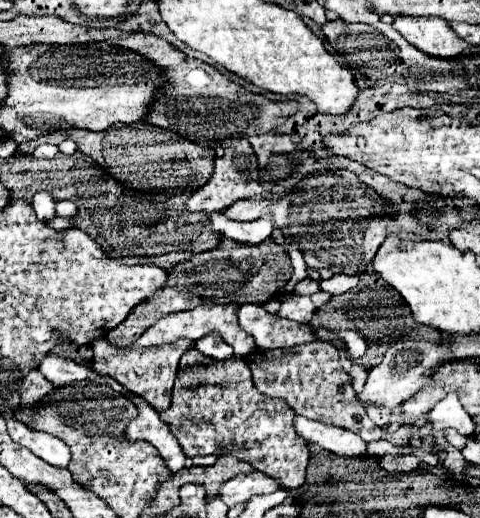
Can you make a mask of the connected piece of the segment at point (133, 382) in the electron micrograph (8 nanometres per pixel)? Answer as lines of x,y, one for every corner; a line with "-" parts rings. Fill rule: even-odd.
99,337
91,343
91,349
93,349
91,367
101,375
109,375
117,379
129,391
133,391
135,395
141,395
149,405
161,411
169,407
171,403
171,389
173,389
175,373
179,367
179,359
183,353
187,353
193,347
195,343
189,339
179,339
175,343
155,345
155,347
119,347
119,345
109,343
107,337

